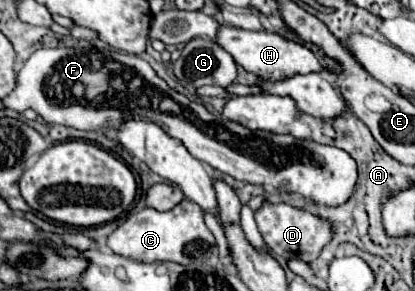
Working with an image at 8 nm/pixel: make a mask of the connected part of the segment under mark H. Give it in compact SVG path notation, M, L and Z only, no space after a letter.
M222 25L216 43L220 43L232 57L234 61L244 67L246 71L258 75L264 81L284 81L288 77L294 77L296 73L306 75L312 71L324 71L326 67L322 61L302 43L290 41L278 33L270 31L246 31L246 29L236 29L230 25Z

